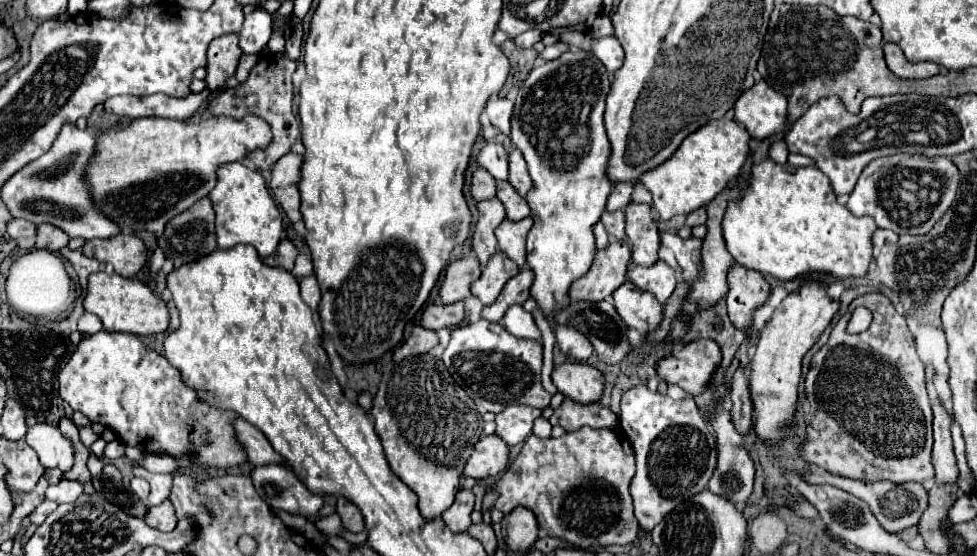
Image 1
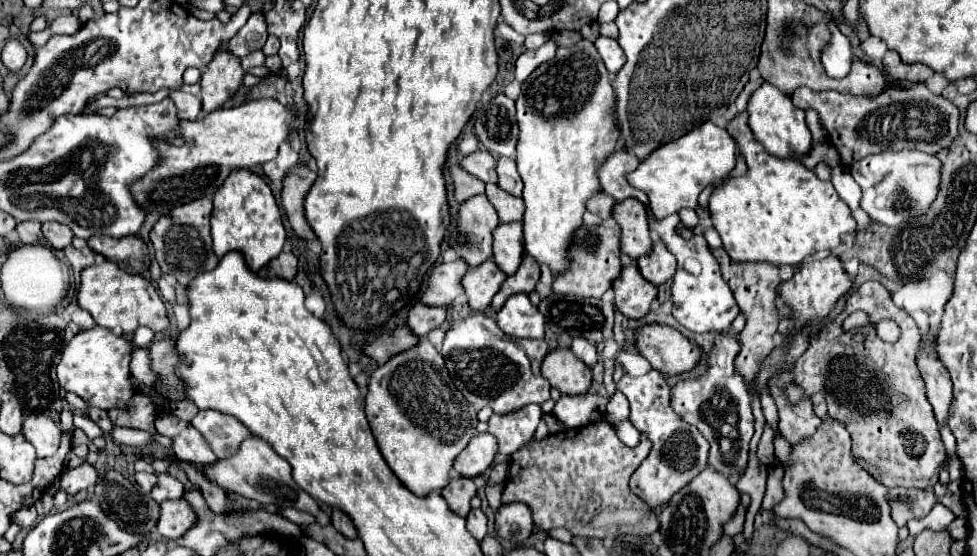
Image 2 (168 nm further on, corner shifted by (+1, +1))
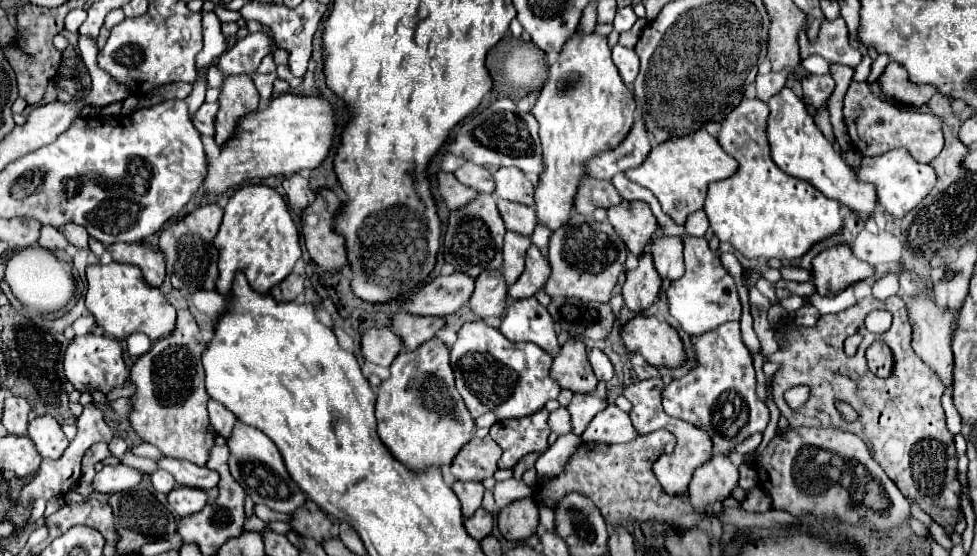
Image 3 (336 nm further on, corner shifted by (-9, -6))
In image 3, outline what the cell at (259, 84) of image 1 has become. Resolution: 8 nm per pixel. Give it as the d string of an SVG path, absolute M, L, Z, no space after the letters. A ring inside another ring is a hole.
M295 174L295 176L283 180L283 188L287 192L287 200L289 200L291 210L301 214L309 206L309 196L311 196L309 180L299 176L299 174Z

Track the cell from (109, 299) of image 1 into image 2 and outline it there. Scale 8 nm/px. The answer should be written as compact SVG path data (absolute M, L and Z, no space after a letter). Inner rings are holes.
M103 261L99 265L91 265L81 271L81 287L79 287L77 299L79 299L79 307L89 311L93 315L95 323L101 327L107 327L107 329L119 327L119 331L133 335L135 329L141 325L153 329L155 333L165 331L169 327L165 303L163 303L157 287L143 275L133 275L133 273L121 271L111 261Z

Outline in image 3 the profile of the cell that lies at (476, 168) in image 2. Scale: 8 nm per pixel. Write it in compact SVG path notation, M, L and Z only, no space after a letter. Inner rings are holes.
M463 164L453 172L461 184L477 190L477 192L493 192L493 178L485 168L477 168L477 164Z

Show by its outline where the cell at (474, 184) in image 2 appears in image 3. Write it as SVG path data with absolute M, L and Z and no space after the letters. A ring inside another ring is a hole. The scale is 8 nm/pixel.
M439 172L439 192L441 198L445 200L447 208L459 208L461 204L467 204L469 200L473 200L473 196L477 196L477 192L473 192L471 188L465 188L453 174L449 172Z

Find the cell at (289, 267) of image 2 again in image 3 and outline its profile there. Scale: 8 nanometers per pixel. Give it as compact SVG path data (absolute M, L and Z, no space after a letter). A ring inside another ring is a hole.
M289 274L289 276L279 284L279 290L281 290L279 302L291 302L291 300L295 300L299 294L303 294L303 276Z

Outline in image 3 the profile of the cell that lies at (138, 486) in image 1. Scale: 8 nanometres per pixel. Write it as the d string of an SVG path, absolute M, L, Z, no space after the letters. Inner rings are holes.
M155 470L151 474L151 482L153 482L155 490L163 492L163 494L167 494L167 492L171 492L175 488L175 478L165 470Z

